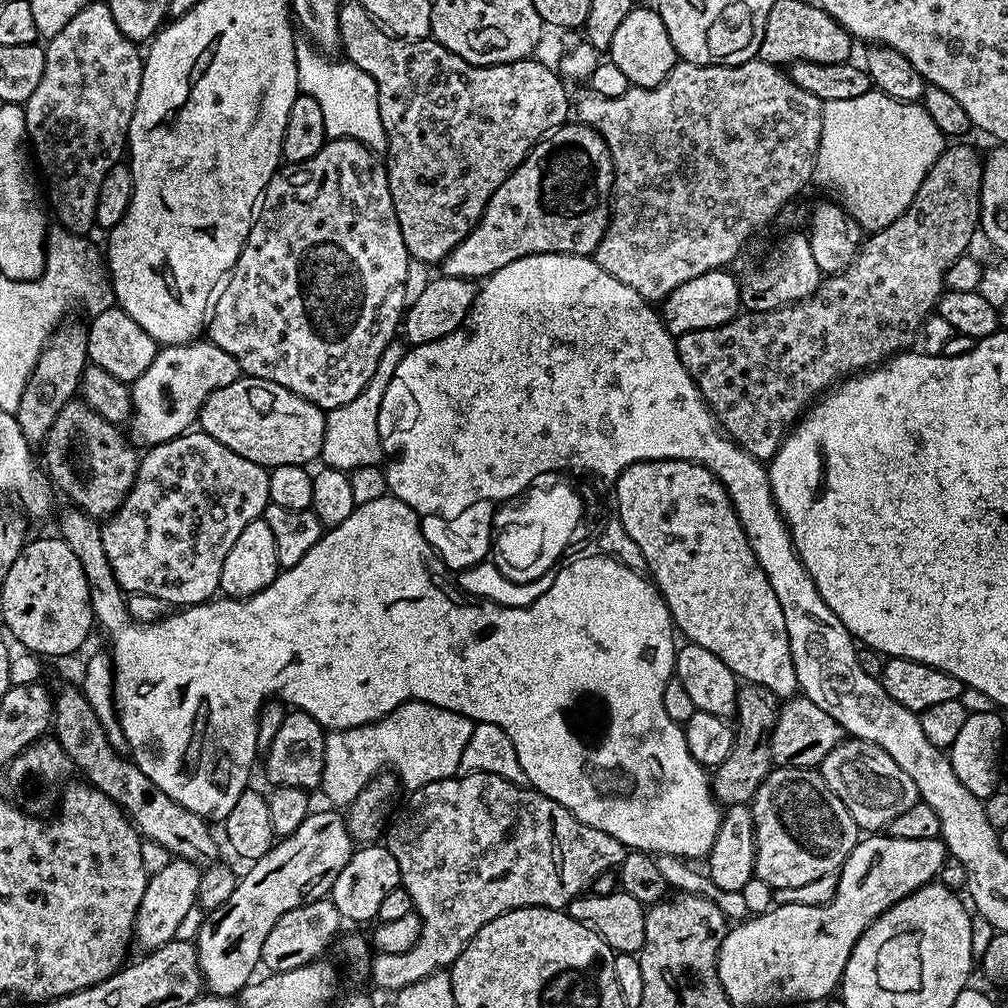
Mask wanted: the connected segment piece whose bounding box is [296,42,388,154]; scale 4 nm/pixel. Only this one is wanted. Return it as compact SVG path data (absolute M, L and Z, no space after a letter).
M308 42L297 43L297 45L296 45L296 65L298 66L298 89L299 89L299 91L301 93L303 93L303 95L313 96L316 99L316 101L318 102L318 106L322 106L322 122L326 122L326 134L328 135L329 138L331 138L333 140L357 140L357 142L359 144L364 144L368 148L372 149L373 152L375 152L377 154L383 153L385 151L385 149L387 149L388 143L386 142L386 130L382 130L382 114L378 110L378 86L374 82L374 78L370 78L370 74L366 74L362 70L358 70L358 66L354 66L353 64L347 63L343 59L340 59L341 61L340 60L332 60L332 59L336 59L336 58L329 58L327 55L321 54L319 51L317 51L317 49L315 47L313 47L313 45L311 43L308 43Z

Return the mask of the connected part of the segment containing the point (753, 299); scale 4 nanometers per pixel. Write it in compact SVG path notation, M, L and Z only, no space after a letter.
M800 230L789 231L776 244L776 249L740 280L740 302L749 312L765 312L782 308L813 296L818 290L822 273L818 270L818 262L814 262L814 253L810 251L807 235Z

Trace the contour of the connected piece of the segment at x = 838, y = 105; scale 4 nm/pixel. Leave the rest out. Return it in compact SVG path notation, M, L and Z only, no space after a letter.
M875 90L862 94L862 98L829 100L824 104L814 180L820 184L832 183L852 221L871 234L890 226L890 222L910 207L914 194L918 194L918 186L922 186L922 178L926 178L930 166L934 166L945 147L946 138L938 126L934 126L934 118L926 114L923 103L895 100Z

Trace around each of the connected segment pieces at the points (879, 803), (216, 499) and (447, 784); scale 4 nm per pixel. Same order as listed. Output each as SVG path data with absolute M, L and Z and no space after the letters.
M845 738L841 740L830 754L818 765L820 776L842 798L846 810L854 818L856 827L861 830L884 830L888 821L893 820L898 814L910 810L918 802L914 782L910 782L910 774L905 774L878 745L869 740Z
M199 430L153 444L145 452L139 457L136 481L124 505L107 517L100 530L112 576L120 589L133 596L153 596L168 606L203 604L217 595L222 562L230 554L230 546L238 542L238 534L264 515L264 507L270 502L269 469L234 454L234 450Z
M470 772L460 775L448 774L443 778L433 778L421 784L419 788L411 793L411 796L412 801L409 802L408 808L402 810L400 808L391 817L386 828L386 839L388 838L386 846L390 850L390 854L394 854L394 858L400 867L402 887L412 893L412 907L420 915L422 934L418 938L418 942L414 942L414 946L410 946L410 950L406 950L402 954L381 952L371 957L370 977L372 976L373 982L378 987L385 988L389 994L395 994L400 989L434 974L440 969L447 969L456 961L458 954L462 954L462 950L472 941L474 934L478 934L478 930L482 930L482 926L486 926L486 922L498 918L503 912L512 912L516 908L567 909L568 904L581 895L600 872L606 872L619 866L623 862L626 853L624 845L619 844L610 834L606 834L602 830L594 830L594 826L586 826L570 810L566 810L558 802L542 795L541 792L537 792L535 788L515 784L494 774L486 774L485 772Z

